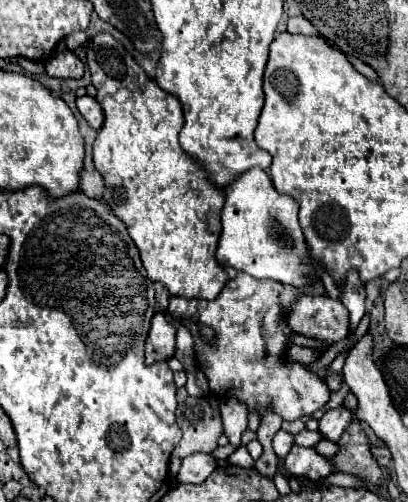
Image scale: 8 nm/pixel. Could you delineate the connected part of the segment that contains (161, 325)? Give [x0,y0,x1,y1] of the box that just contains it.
[145,312,175,364]

